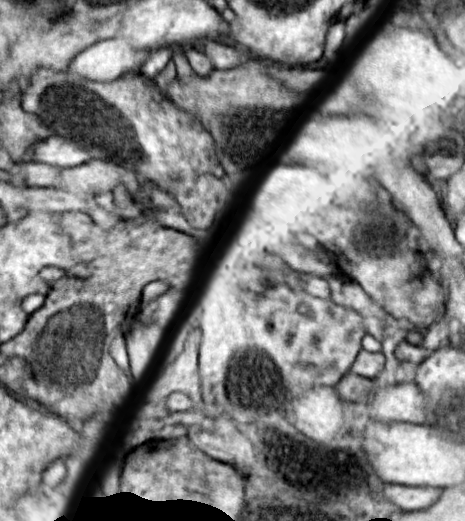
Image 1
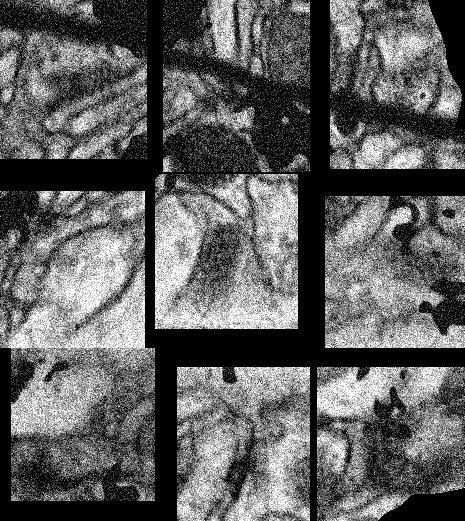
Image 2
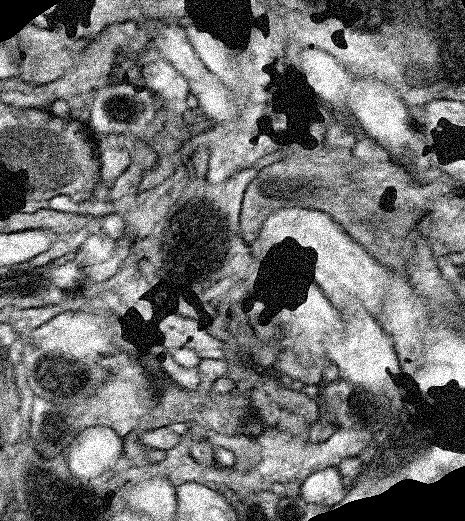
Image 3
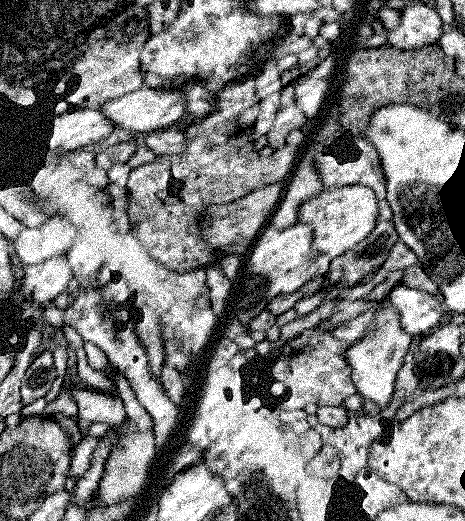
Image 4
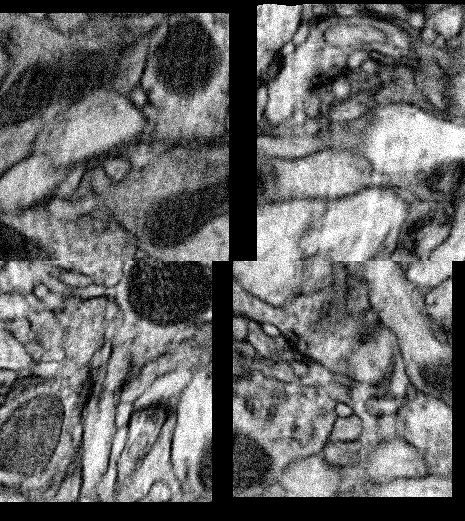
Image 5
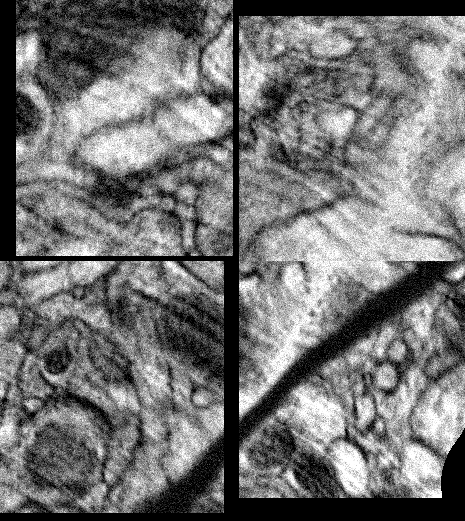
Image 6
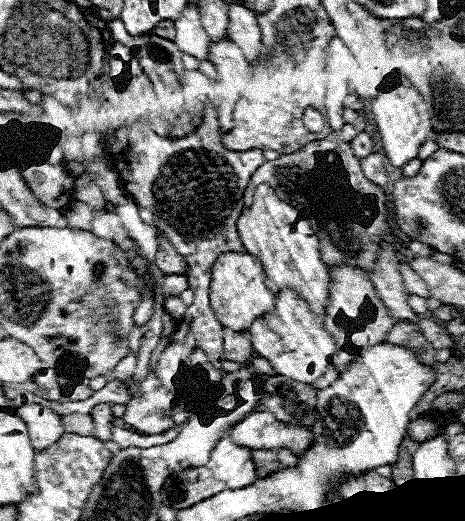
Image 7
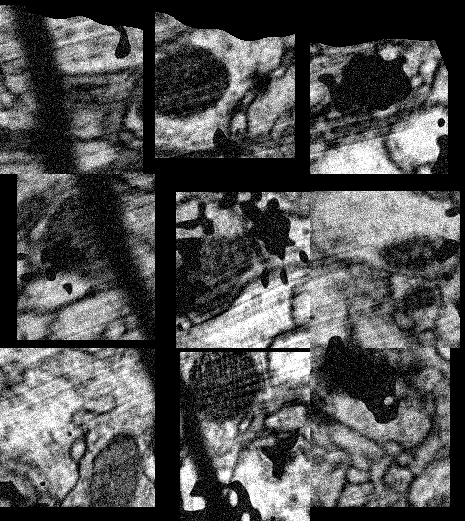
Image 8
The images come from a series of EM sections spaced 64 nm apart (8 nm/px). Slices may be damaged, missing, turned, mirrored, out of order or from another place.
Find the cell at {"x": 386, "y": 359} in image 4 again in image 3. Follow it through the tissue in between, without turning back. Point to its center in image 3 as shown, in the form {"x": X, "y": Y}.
{"x": 284, "y": 458}

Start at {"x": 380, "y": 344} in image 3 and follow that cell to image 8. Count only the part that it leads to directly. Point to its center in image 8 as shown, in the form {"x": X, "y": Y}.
{"x": 315, "y": 304}

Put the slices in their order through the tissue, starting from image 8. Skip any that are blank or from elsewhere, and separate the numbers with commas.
8, 1, 5, 7, 2, 3, 6, 4

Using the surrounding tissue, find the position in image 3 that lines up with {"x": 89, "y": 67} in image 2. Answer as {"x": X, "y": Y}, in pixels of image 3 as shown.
{"x": 136, "y": 369}

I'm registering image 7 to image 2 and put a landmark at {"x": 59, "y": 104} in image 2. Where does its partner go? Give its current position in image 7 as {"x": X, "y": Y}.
{"x": 118, "y": 330}

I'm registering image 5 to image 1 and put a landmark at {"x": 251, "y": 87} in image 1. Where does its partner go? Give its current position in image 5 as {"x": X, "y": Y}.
{"x": 163, "y": 177}

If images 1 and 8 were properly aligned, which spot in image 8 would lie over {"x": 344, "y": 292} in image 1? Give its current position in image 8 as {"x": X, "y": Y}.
{"x": 321, "y": 431}

